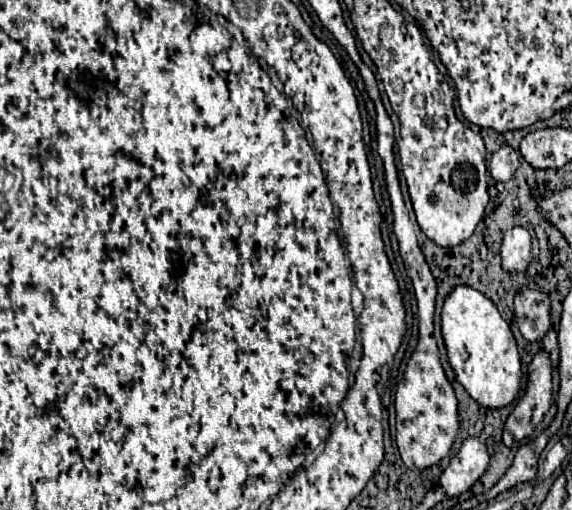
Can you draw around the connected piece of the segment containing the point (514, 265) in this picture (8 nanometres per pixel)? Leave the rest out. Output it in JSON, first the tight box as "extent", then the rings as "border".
{"extent":[500,226,532,272],"border":[[[514,226],[504,234],[504,242],[500,248],[502,270],[504,272],[526,272],[532,262],[532,238],[530,232],[522,226]]]}

